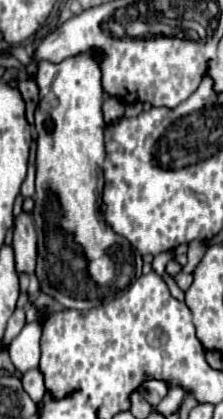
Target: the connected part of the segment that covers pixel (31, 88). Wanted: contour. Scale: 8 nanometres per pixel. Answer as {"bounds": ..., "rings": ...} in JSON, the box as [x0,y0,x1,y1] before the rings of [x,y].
{"bounds":[18,76,38,124],"rings":[[[20,76],[20,84],[18,90],[22,92],[22,98],[26,100],[26,114],[28,120],[34,124],[34,110],[38,108],[38,86],[34,80],[26,80]]]}

